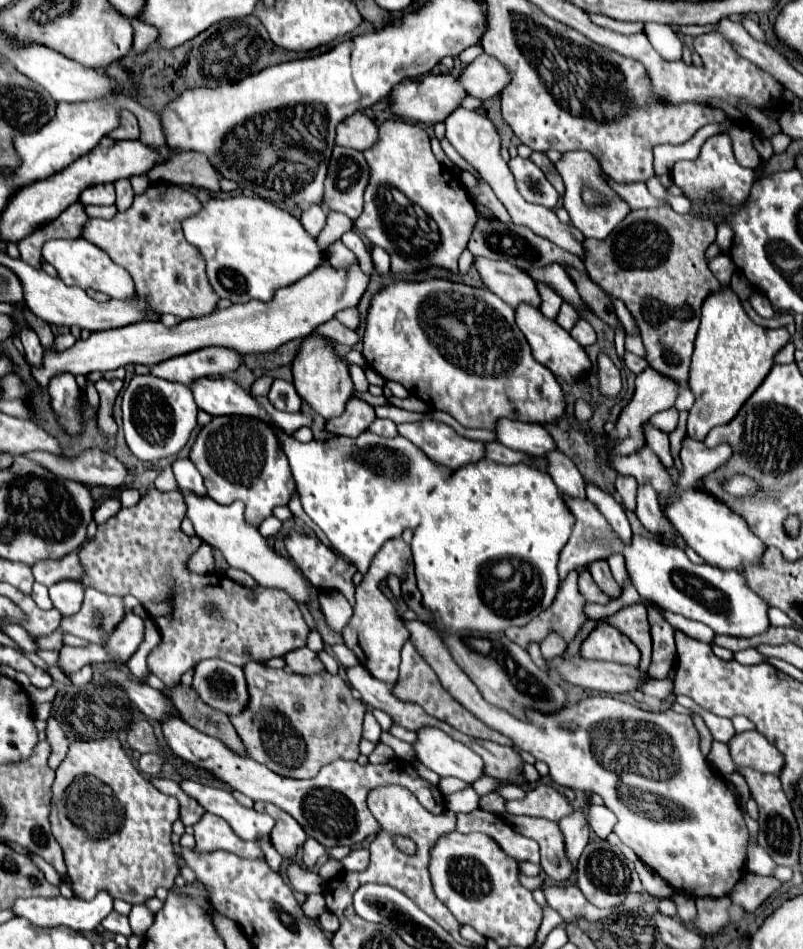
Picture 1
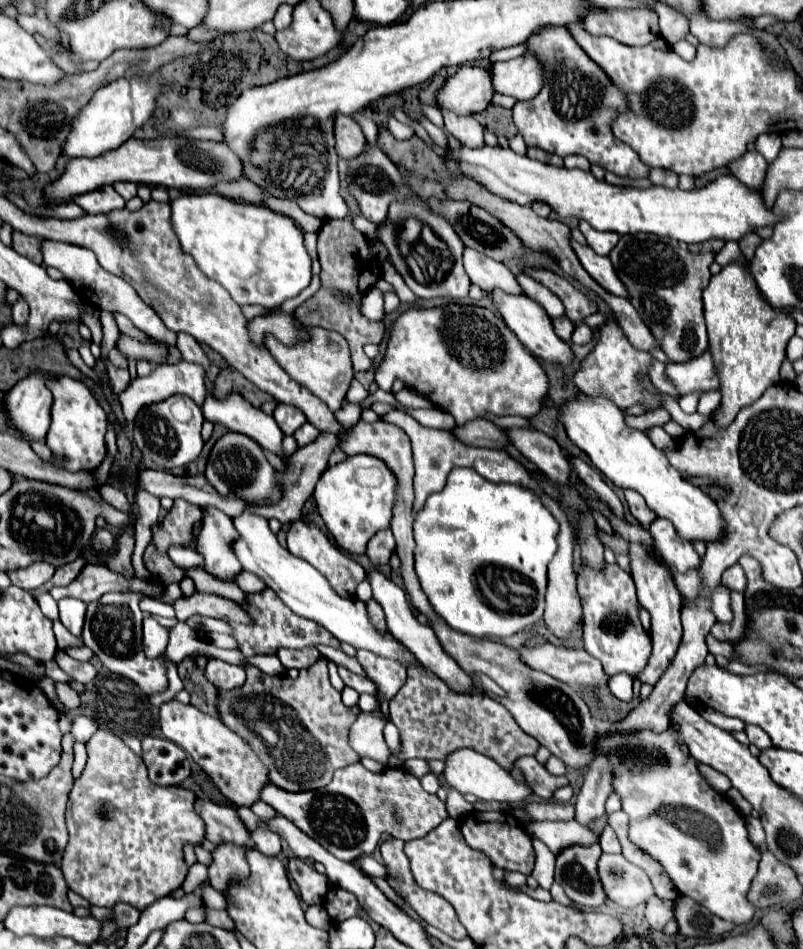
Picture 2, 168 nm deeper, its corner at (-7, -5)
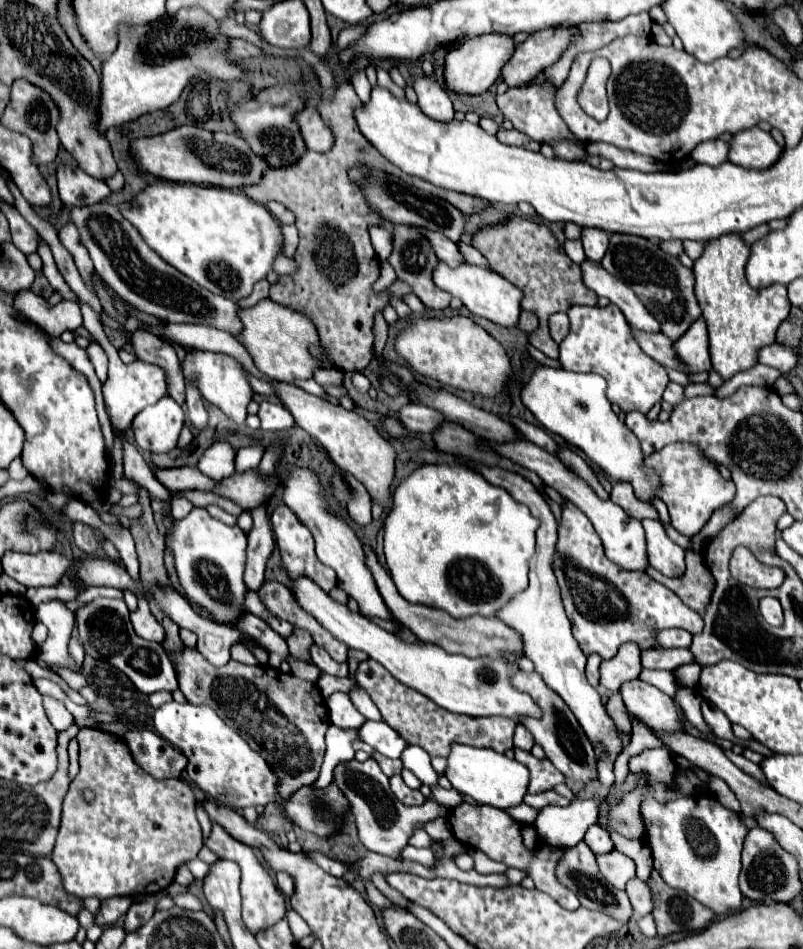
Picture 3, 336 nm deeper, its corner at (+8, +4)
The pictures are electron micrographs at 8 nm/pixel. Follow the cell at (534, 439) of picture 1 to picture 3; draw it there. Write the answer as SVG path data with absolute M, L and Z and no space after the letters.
M410 403L406 407L400 409L400 421L410 429L410 431L418 431L418 433L434 433L438 431L446 421L446 417L426 405L420 403Z

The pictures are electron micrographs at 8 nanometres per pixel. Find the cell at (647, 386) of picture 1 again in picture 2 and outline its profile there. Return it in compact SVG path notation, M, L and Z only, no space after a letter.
M703 352L703 356L697 356L687 364L667 364L667 376L675 382L681 396L719 388L719 376L711 352Z

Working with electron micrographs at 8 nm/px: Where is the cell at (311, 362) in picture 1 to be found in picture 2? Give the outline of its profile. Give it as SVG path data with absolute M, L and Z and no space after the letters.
M305 328L305 330L309 338L303 340L303 344L287 346L279 342L275 336L267 334L265 346L273 354L273 358L289 372L291 378L295 378L309 392L313 392L319 400L323 400L331 412L337 412L343 406L345 394L353 380L353 366L349 360L347 342L339 332L333 332L333 330L325 330L325 328Z

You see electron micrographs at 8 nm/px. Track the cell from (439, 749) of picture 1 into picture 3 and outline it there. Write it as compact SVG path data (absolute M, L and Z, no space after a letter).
M452 743L452 749L446 761L448 761L448 767L446 767L444 777L452 783L452 787L480 801L482 805L490 805L496 809L508 809L508 807L518 805L522 797L526 795L528 769L516 759L508 759L506 755L500 755L496 751Z

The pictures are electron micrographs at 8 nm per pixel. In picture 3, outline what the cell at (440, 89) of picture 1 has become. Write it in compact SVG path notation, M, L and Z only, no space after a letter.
M484 35L484 39L464 39L446 53L444 81L448 91L462 95L480 95L488 91L500 77L500 67L514 51L514 41L508 35Z

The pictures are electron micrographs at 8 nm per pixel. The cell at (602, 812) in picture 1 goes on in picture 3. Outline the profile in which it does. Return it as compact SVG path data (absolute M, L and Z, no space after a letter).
M592 825L592 827L586 831L584 841L586 841L586 845L588 845L596 855L608 853L608 851L614 849L614 843L612 843L608 831L604 831L604 829L598 827L598 825Z

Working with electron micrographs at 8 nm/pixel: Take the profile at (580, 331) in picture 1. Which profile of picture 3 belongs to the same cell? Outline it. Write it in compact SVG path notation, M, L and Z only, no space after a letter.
M556 313L550 319L550 335L556 343L562 343L564 337L570 333L570 319L566 313Z

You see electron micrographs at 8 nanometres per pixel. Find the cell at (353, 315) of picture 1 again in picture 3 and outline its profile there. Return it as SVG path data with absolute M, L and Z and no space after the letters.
M383 261L381 263L380 277L378 277L378 281L374 283L374 293L376 293L376 291L384 291L384 289L390 286L396 279L397 276L393 267L388 261Z

